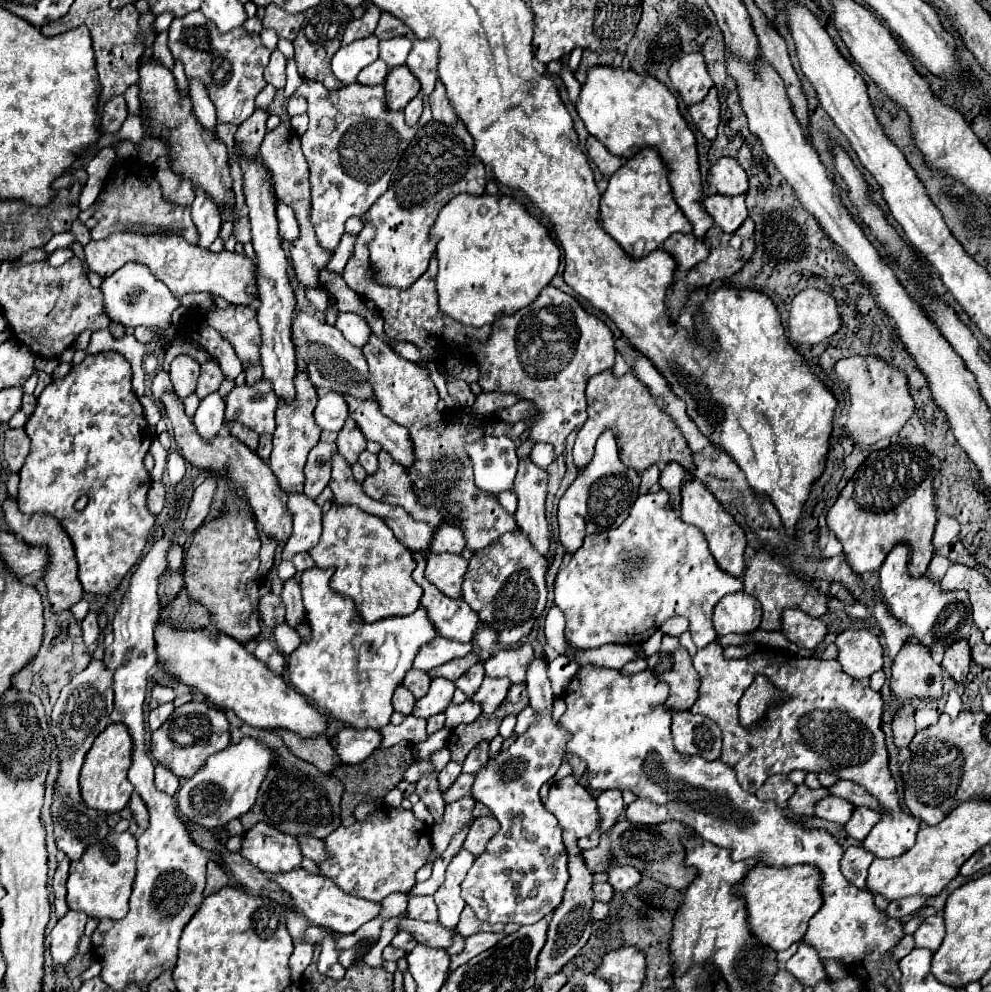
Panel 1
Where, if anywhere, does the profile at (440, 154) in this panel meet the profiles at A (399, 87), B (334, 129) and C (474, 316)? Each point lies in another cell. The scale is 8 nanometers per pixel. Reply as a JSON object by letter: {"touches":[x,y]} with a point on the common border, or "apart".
{"A":"apart","B":{"touches":[393,173]},"C":{"touches":[439,213]}}

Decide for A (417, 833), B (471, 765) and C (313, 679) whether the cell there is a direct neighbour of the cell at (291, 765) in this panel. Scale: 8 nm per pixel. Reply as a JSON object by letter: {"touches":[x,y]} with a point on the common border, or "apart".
{"A":{"touches":[330,832]},"B":"apart","C":"apart"}

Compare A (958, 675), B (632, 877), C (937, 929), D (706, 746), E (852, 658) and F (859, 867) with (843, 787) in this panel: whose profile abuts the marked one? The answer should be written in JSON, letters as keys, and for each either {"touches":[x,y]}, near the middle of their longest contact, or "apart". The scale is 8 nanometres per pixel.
{"A":"apart","B":"apart","C":"apart","D":"apart","E":"apart","F":"apart"}

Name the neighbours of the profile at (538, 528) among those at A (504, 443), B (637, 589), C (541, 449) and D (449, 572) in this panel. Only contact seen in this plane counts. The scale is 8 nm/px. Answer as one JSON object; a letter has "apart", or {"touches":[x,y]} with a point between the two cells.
{"A":{"touches":[516,474]},"B":"apart","C":{"touches":[535,463]},"D":"apart"}

